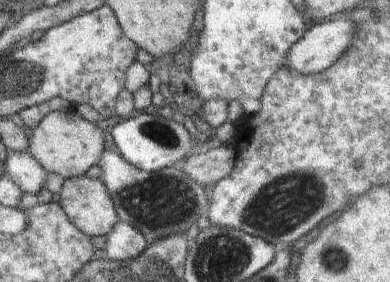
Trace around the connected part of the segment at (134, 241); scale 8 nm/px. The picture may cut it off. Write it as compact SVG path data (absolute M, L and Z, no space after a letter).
M119 220L107 235L105 252L100 253L98 256L121 262L121 260L135 258L147 247L147 240L139 230L135 230L131 223L127 224L125 221Z

